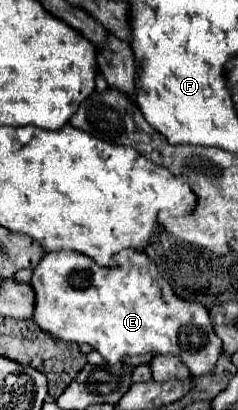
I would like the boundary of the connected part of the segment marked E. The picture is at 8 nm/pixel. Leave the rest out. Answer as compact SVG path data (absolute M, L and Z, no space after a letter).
M130 248L120 252L116 268L102 268L92 258L80 252L46 252L38 266L32 270L30 284L36 292L34 322L44 332L66 342L90 344L104 356L108 364L116 364L124 356L140 356L154 352L180 356L182 362L188 366L190 374L196 378L214 372L214 366L220 358L222 342L214 334L208 310L202 304L178 298L144 252L136 252Z

